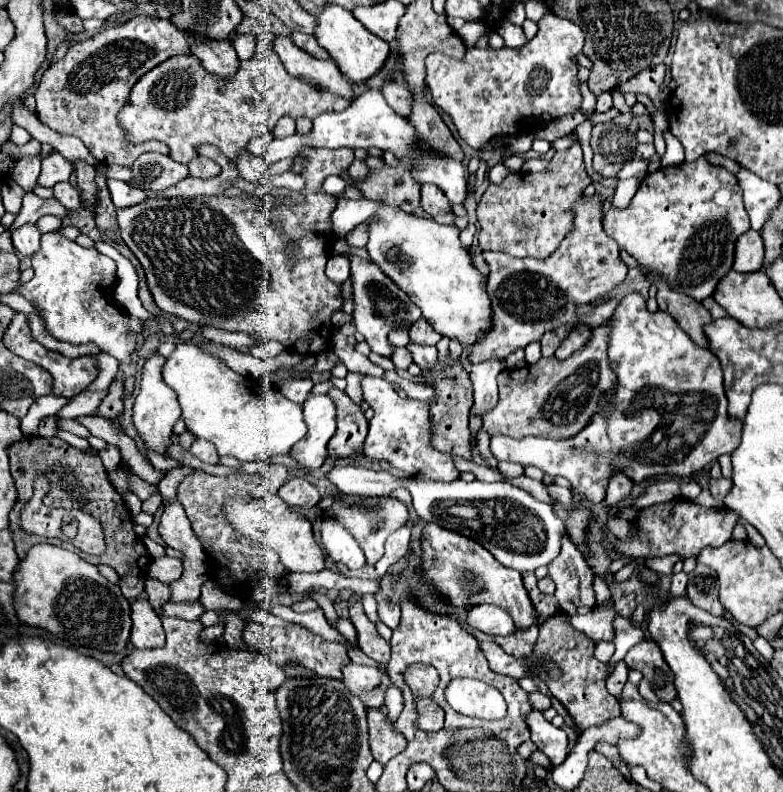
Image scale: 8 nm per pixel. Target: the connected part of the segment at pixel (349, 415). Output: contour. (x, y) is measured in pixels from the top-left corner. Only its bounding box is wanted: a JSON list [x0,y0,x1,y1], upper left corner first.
[327,389,367,457]

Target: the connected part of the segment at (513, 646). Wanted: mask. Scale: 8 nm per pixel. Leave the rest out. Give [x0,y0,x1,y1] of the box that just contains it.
[493,625,539,657]

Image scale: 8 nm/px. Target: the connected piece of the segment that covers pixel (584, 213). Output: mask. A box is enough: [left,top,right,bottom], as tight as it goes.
[467,193,627,363]

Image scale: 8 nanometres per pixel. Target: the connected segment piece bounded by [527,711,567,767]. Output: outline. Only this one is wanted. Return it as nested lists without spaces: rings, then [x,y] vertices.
[[[531,711],[527,715],[527,727],[537,749],[551,759],[551,767],[559,767],[567,755],[567,733],[551,725],[541,711]]]

